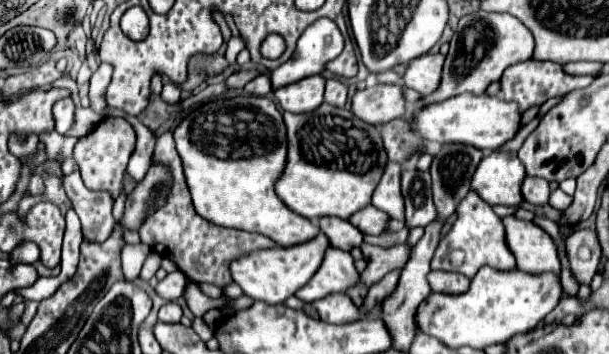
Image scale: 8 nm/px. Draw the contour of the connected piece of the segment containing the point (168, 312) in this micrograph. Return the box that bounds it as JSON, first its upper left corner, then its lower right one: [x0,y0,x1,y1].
[159,301,181,323]

